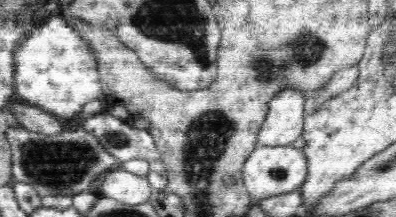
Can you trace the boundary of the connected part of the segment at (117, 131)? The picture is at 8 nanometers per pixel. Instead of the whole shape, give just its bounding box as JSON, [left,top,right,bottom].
[81,111,167,191]

